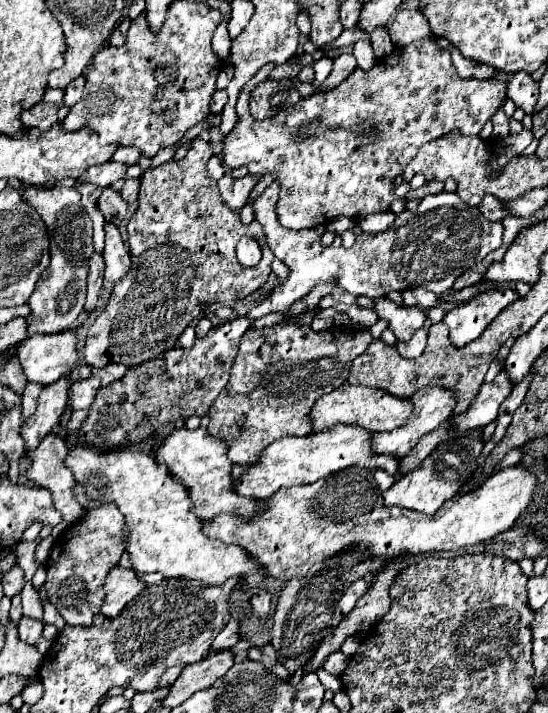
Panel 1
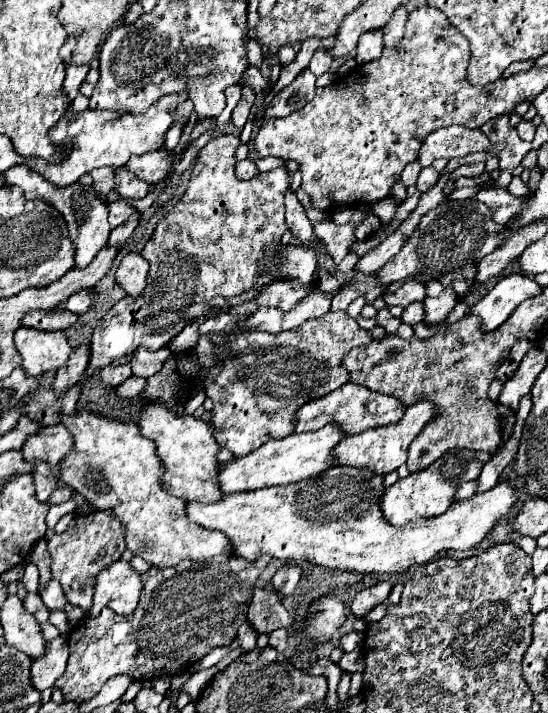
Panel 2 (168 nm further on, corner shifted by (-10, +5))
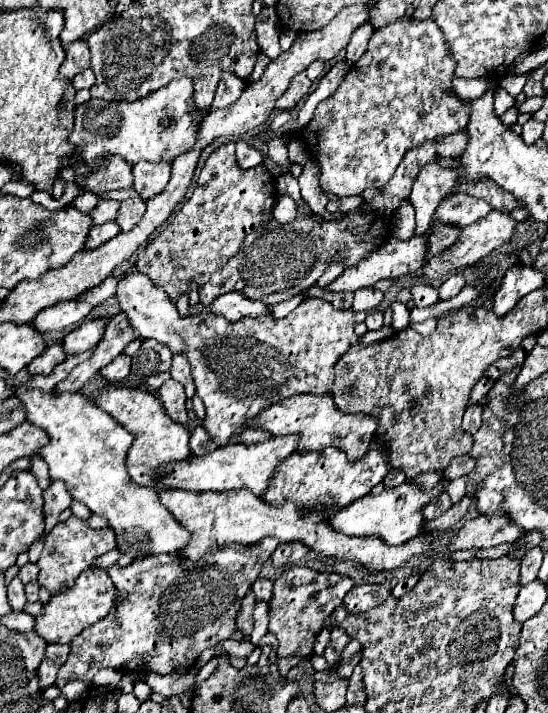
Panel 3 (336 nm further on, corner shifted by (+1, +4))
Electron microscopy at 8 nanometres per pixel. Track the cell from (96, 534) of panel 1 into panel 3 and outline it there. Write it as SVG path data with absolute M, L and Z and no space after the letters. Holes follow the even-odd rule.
M71 516L67 522L59 522L55 524L55 528L47 534L45 538L45 548L43 548L43 554L37 562L39 566L39 584L45 586L49 592L61 588L63 584L65 586L73 586L75 584L75 578L91 566L91 562L113 550L115 548L115 534L111 528L101 528L101 530L95 530L95 528L89 528L83 520L77 520L75 516Z

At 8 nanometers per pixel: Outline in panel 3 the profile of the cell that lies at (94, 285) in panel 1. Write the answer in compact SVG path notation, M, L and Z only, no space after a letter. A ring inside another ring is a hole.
M129 198L121 202L121 216L117 216L117 224L121 224L121 232L129 232L145 214L143 198Z

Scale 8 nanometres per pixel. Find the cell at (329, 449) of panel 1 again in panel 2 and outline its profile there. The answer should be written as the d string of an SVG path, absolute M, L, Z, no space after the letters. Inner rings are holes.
M328 423L318 431L292 433L284 439L268 441L256 451L248 453L246 457L240 457L230 465L222 465L220 467L220 489L224 493L238 493L238 491L254 491L254 489L272 487L272 485L290 485L296 481L316 477L328 467L332 467L334 463L332 451L342 437L344 437L344 431L340 429L340 425Z

